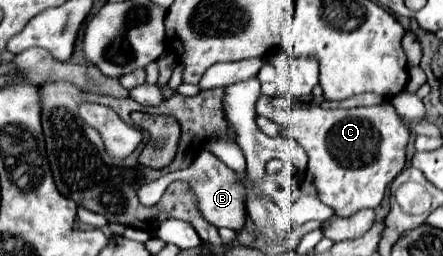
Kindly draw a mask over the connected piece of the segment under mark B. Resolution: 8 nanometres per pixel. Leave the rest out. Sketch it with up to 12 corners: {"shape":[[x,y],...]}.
{"shape":[[202,151],[190,167],[138,189],[154,205],[172,181],[190,185],[200,215],[244,227],[244,173]]}

